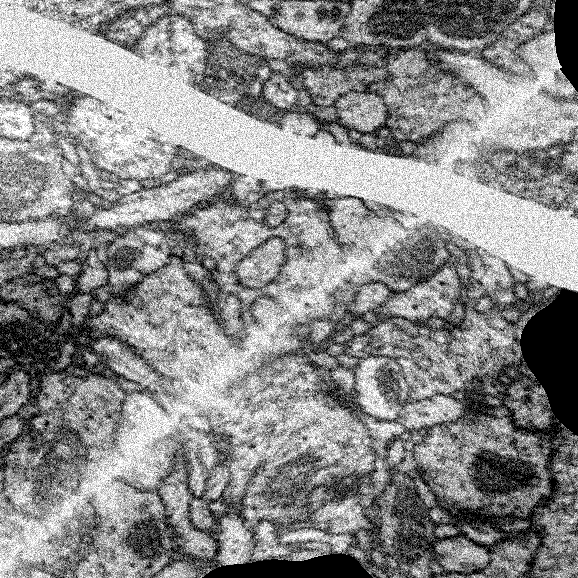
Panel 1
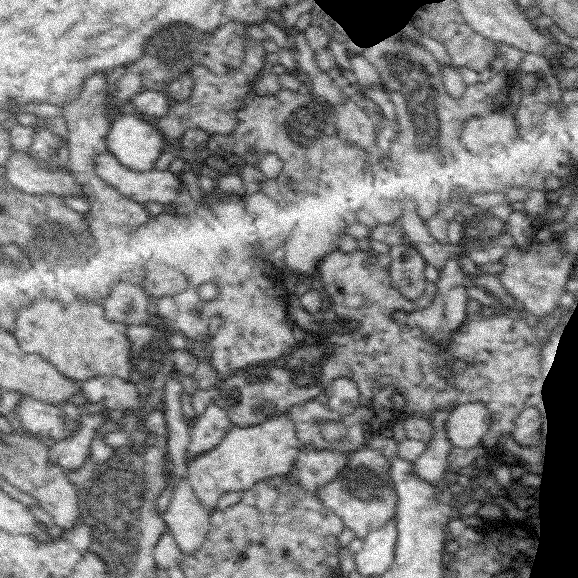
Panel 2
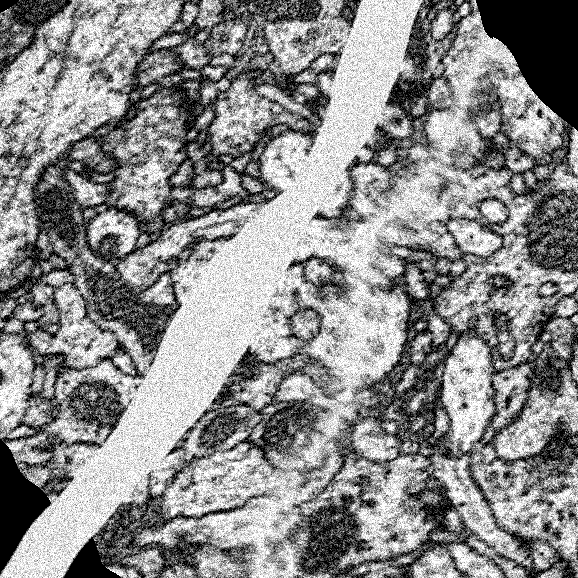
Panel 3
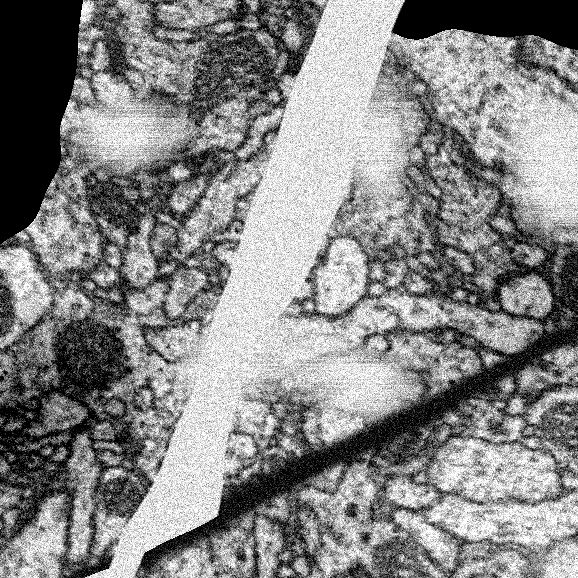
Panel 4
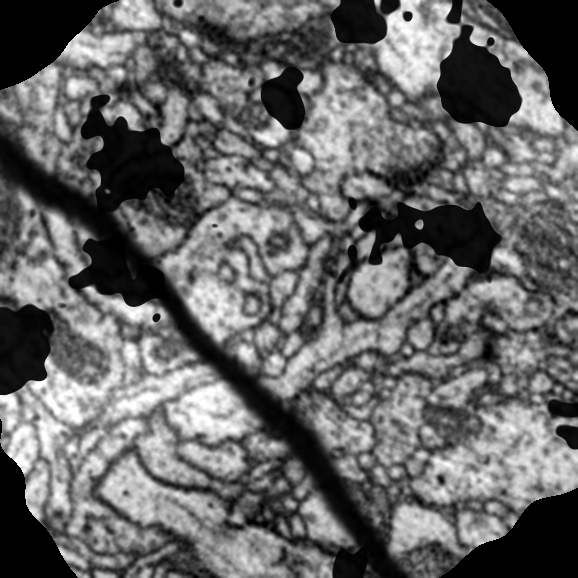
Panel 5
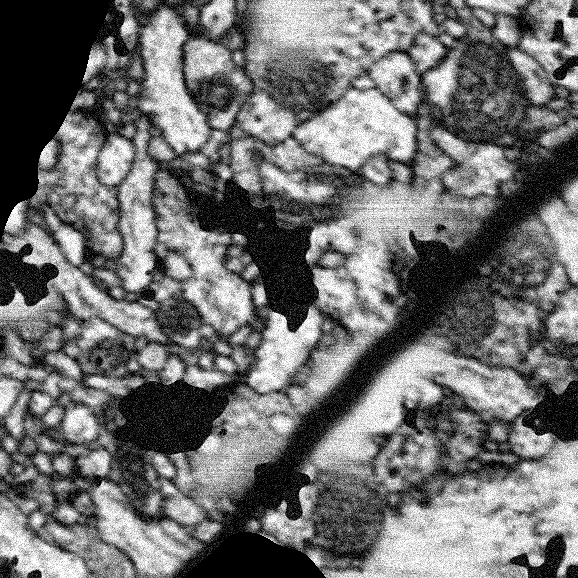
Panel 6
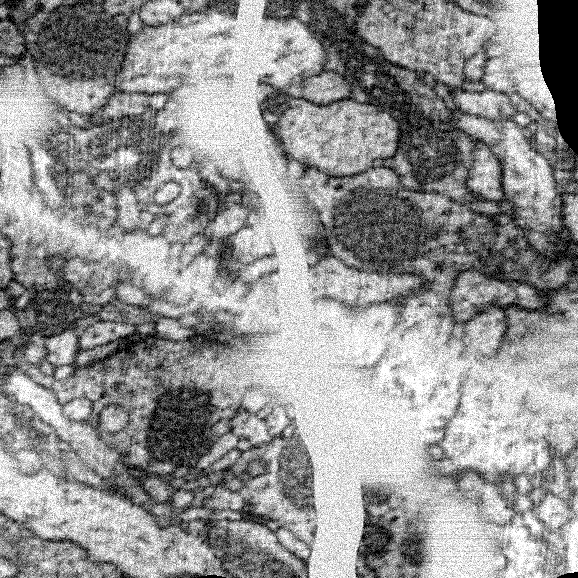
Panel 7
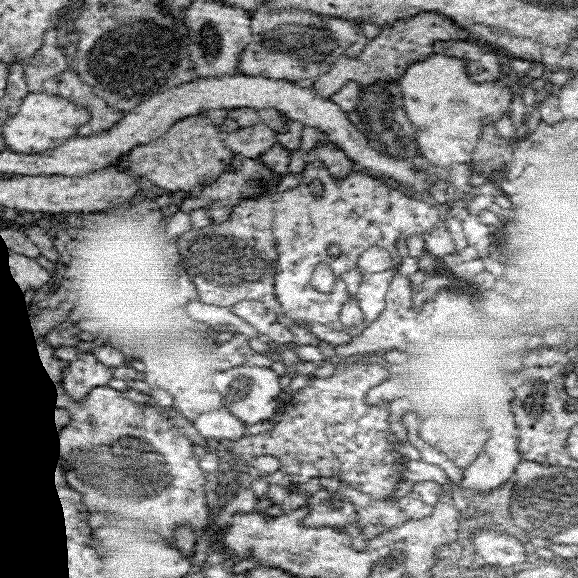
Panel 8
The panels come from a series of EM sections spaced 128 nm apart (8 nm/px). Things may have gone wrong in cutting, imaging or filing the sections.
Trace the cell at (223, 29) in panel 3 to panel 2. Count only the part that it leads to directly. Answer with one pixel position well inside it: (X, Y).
(365, 72)

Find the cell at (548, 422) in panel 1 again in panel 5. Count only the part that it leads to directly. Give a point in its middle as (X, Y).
(134, 9)

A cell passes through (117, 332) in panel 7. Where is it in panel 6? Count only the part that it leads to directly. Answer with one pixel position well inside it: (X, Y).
(223, 364)

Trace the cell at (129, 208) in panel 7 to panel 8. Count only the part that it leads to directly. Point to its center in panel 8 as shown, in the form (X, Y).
(438, 242)

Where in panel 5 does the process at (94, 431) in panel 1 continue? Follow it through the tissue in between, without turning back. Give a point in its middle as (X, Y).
(503, 295)

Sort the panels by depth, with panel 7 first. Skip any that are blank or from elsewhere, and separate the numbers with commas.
7, 6, 2, 4, 3, 5, 8, 1

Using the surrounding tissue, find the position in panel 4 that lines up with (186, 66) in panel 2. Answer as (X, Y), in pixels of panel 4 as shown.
(494, 197)

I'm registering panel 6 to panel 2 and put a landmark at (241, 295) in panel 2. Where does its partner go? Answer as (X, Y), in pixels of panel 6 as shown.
(354, 297)

